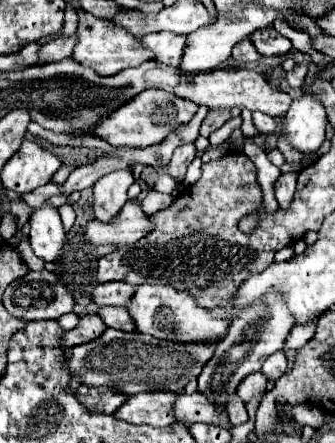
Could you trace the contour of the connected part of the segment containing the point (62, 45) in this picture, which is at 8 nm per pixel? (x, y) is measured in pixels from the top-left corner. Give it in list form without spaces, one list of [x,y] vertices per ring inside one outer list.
[[[75,33],[73,35],[59,35],[55,39],[51,39],[49,43],[41,45],[39,57],[43,63],[51,63],[51,61],[59,61],[63,57],[71,57],[71,51],[75,47]]]

